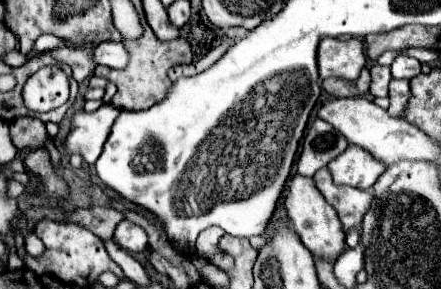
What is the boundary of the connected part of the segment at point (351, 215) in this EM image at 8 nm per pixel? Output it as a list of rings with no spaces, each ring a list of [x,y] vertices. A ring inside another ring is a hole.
[[[326,167],[318,171],[318,175],[314,175],[314,185],[324,195],[324,199],[338,211],[344,231],[348,231],[350,227],[360,227],[362,217],[368,211],[374,195],[370,191],[336,185],[328,173],[330,171]]]

